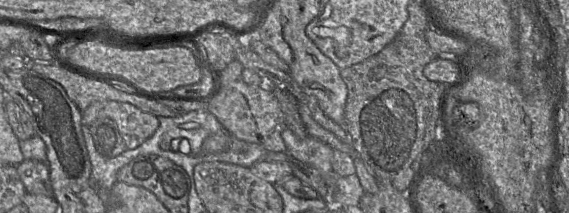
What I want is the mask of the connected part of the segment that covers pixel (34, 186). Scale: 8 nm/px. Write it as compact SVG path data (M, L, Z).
M24 159L16 168L26 192L54 197L49 167L46 162Z

